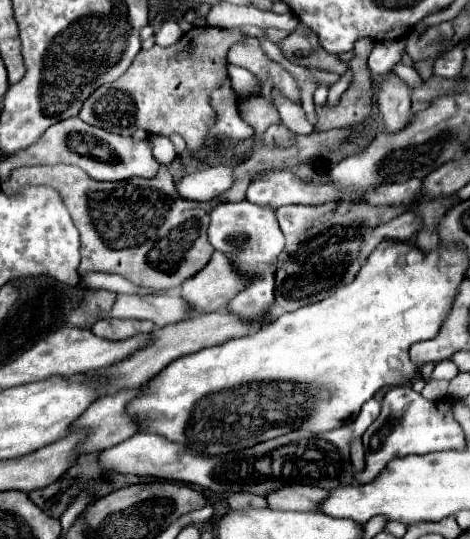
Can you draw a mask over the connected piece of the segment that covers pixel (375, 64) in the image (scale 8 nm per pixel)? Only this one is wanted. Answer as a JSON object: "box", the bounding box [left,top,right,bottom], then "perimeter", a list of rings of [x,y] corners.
{"box":[369,39,405,79],"perimeter":[[[405,39],[397,41],[383,41],[375,43],[375,49],[369,55],[369,71],[375,79],[381,79],[389,71],[393,71],[393,65],[401,61],[401,51],[405,49]]]}

